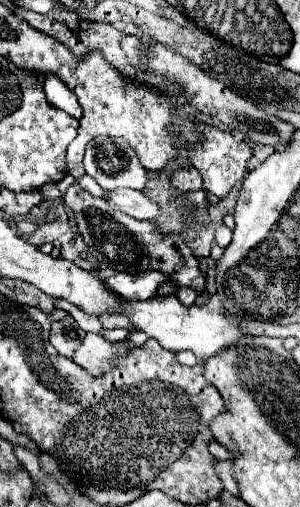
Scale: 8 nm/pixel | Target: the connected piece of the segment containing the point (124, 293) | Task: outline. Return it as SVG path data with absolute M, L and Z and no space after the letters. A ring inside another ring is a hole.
M145 271L145 273L115 273L107 279L103 279L103 285L109 287L121 301L145 301L151 299L157 291L157 287L169 281L167 277L161 277L157 271Z

